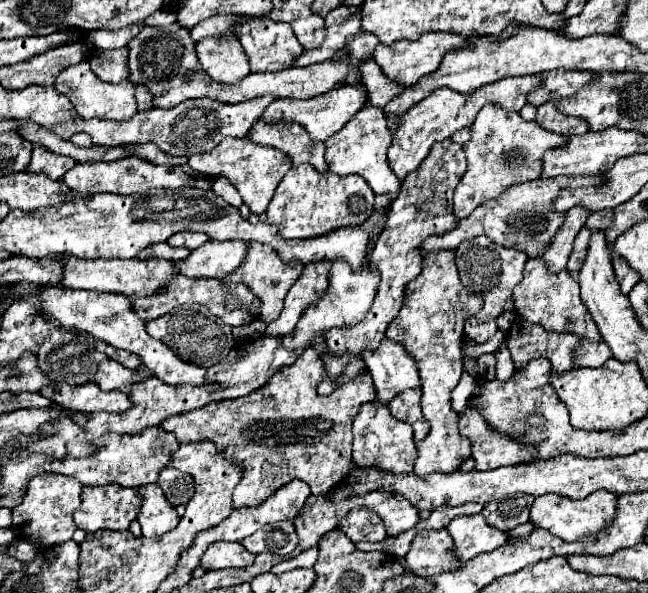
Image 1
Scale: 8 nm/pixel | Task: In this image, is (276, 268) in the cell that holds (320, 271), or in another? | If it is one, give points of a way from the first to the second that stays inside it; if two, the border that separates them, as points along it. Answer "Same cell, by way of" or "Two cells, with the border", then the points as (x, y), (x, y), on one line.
Two cells, with the border (268, 325), (277, 320), (281, 315), (285, 298), (293, 284), (302, 276), (304, 265)

